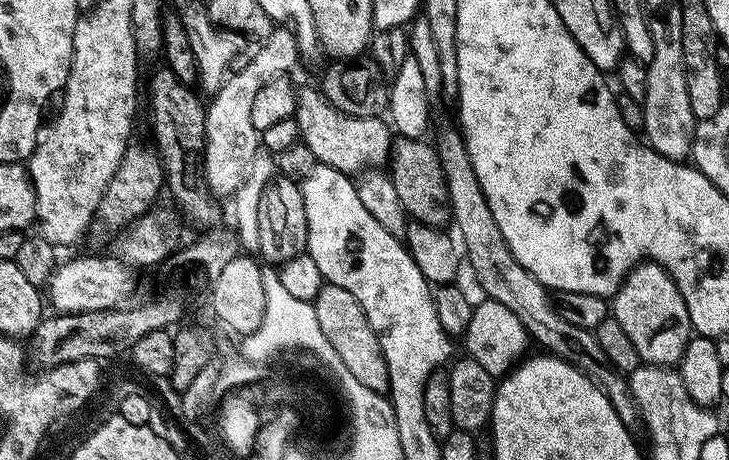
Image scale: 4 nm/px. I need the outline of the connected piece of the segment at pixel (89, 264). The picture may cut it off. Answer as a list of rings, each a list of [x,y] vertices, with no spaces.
[[[115,255],[80,256],[77,260],[57,263],[46,285],[46,300],[57,313],[89,312],[103,308],[119,308],[136,288],[137,273]]]

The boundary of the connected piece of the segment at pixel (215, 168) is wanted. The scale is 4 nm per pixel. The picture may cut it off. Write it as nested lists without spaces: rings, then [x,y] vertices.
[[[277,27],[270,34],[270,38],[266,38],[257,48],[260,49],[253,54],[252,60],[246,61],[244,65],[241,63],[224,81],[223,86],[218,91],[211,93],[204,110],[202,180],[209,193],[216,198],[221,198],[220,196],[235,197],[250,170],[250,162],[254,162],[257,152],[261,151],[261,132],[254,130],[254,121],[250,118],[252,104],[258,90],[262,90],[262,86],[266,86],[266,82],[274,82],[274,78],[291,73],[291,68],[297,67],[298,64],[296,34],[287,27]]]

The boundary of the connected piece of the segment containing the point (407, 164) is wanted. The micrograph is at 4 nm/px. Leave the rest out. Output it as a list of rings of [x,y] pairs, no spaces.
[[[403,135],[395,137],[389,152],[388,173],[405,213],[415,223],[445,229],[452,217],[448,187],[435,147],[425,142],[423,139],[406,139]]]

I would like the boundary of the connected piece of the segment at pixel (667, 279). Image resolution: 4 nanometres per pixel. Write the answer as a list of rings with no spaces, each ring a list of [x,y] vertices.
[[[641,262],[625,276],[616,295],[611,297],[610,312],[626,332],[639,359],[645,364],[679,365],[694,329],[686,308],[685,296],[661,264]]]

